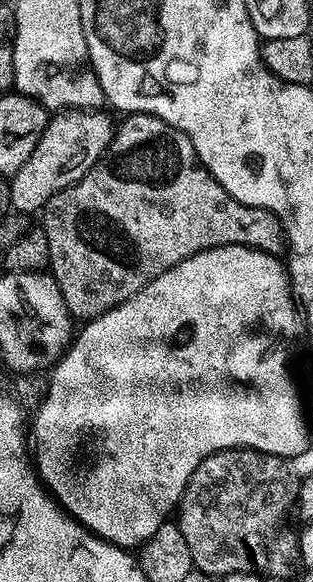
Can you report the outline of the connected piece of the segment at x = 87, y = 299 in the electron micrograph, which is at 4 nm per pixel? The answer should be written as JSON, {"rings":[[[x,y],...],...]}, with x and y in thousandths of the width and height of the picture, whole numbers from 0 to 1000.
{"rings":[[[422,194],[393,199],[387,206],[390,210],[374,210],[364,234],[351,237],[351,251],[339,254],[326,271],[240,318],[227,318],[224,323],[204,325],[192,332],[176,332],[128,366],[128,375],[134,373],[128,390],[153,404],[153,431],[160,433],[153,462],[173,485],[192,493],[192,507],[204,507],[204,521],[217,527],[227,546],[236,548],[249,548],[249,545],[297,548],[332,541],[383,521],[422,514],[422,507],[444,503],[486,479],[524,473],[524,466],[562,459],[562,452],[655,428],[687,428],[706,421],[776,421],[792,428],[850,428],[856,421],[843,409],[824,407],[827,361],[770,352],[754,342],[722,337],[716,321],[703,321],[703,314],[690,314],[681,301],[645,289],[642,282],[626,280],[620,254],[601,232],[588,232],[530,208],[470,194]]]}

